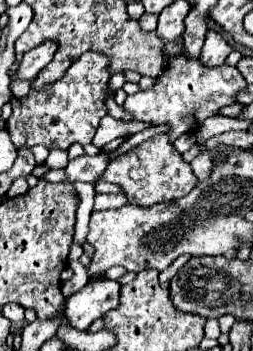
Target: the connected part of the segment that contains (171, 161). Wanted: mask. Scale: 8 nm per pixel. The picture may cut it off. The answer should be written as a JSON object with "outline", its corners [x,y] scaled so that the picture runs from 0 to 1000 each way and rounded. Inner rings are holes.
{"outline":[[[625,382],[569,399],[553,416],[490,433],[482,444],[451,450],[427,479],[411,484],[403,513],[466,524],[506,564],[506,581],[593,593],[632,575],[680,575],[735,558],[775,519],[751,462],[719,450],[719,439],[672,410],[664,382]]]}

